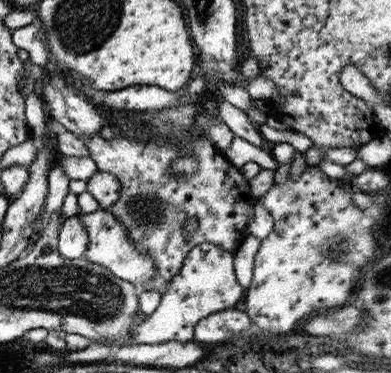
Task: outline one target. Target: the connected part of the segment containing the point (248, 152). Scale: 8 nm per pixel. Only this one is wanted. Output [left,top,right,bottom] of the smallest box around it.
[222,136,278,171]

